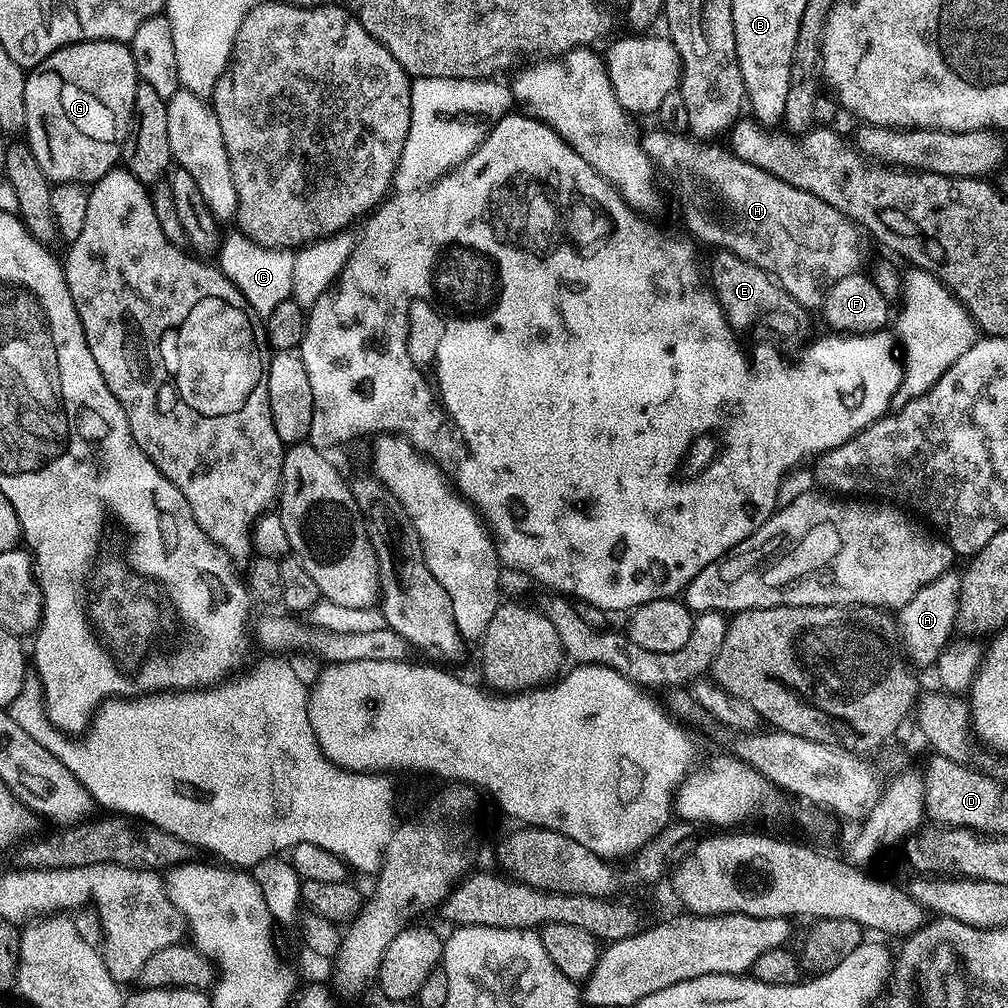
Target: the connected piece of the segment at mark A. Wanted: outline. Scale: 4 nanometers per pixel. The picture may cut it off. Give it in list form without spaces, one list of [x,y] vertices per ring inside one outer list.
[[[956,570],[944,572],[934,578],[934,582],[922,586],[922,590],[918,590],[918,594],[914,594],[914,598],[906,602],[906,606],[898,609],[898,632],[908,658],[917,669],[924,668],[927,664],[928,667],[935,665],[940,653],[953,639],[952,628],[957,627],[956,615],[960,605],[961,577],[961,573],[956,573]]]

